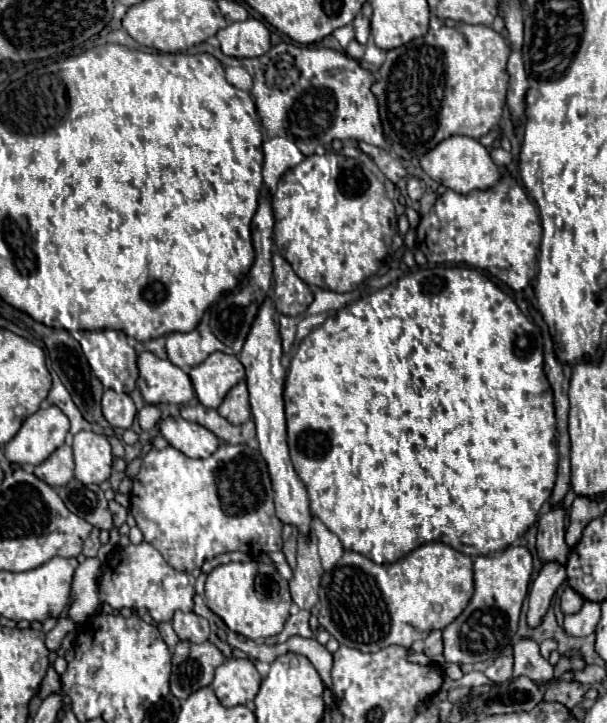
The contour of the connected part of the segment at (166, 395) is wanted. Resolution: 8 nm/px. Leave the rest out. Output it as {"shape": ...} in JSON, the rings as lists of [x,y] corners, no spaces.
{"shape":[[[150,351],[138,355],[138,373],[136,385],[142,393],[142,399],[150,405],[184,405],[194,397],[190,377],[168,359],[158,359]]]}

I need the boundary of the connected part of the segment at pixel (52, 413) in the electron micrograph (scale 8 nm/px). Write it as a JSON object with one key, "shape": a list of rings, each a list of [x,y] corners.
{"shape":[[[50,405],[46,409],[38,409],[22,423],[12,441],[4,445],[5,458],[20,467],[36,467],[64,443],[68,429],[70,421],[58,407]]]}

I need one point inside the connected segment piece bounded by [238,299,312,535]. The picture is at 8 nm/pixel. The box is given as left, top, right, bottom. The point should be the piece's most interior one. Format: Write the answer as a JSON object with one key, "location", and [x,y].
{"location":[262,352]}

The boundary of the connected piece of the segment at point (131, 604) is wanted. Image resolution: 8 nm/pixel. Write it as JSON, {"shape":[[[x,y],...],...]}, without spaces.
{"shape":[[[142,541],[138,545],[130,543],[126,547],[118,547],[118,553],[110,559],[108,567],[102,573],[100,583],[100,601],[106,601],[112,609],[128,607],[132,611],[148,611],[156,623],[172,621],[174,611],[190,613],[194,607],[194,575],[188,571],[178,571],[170,567],[164,557],[150,547],[150,543]]]}

